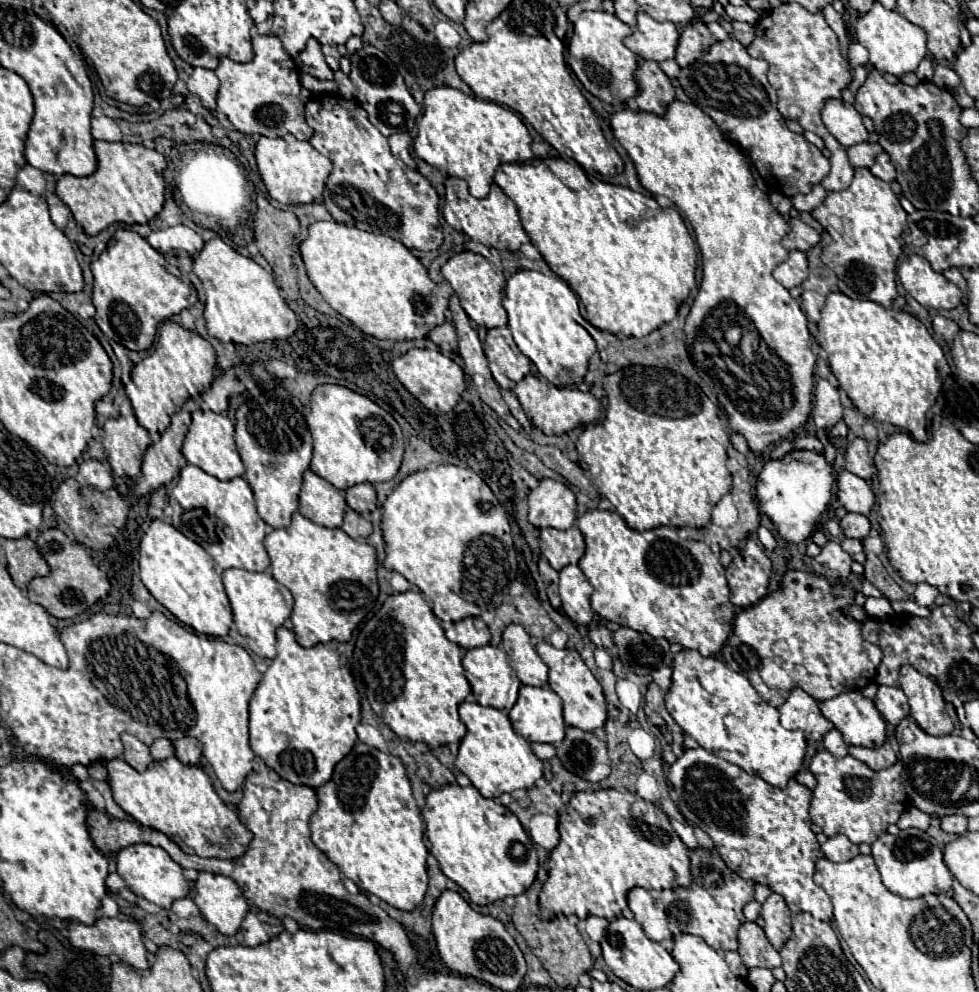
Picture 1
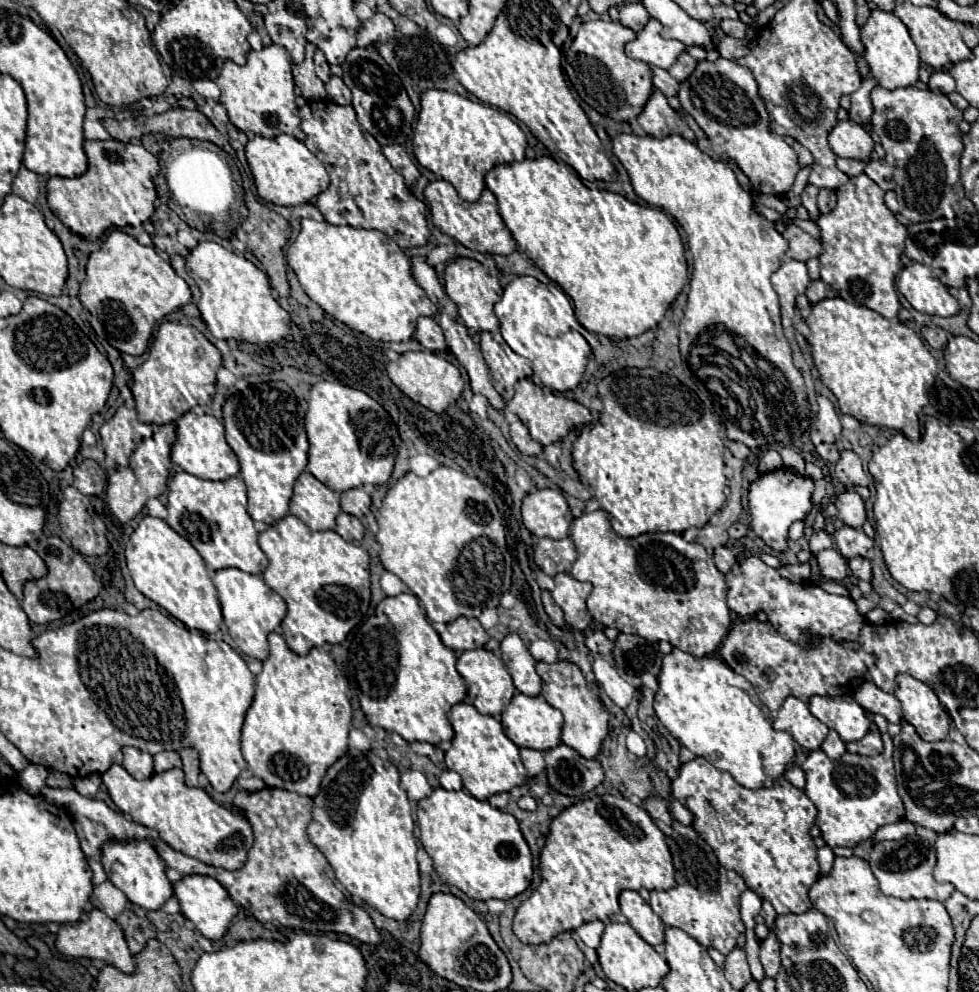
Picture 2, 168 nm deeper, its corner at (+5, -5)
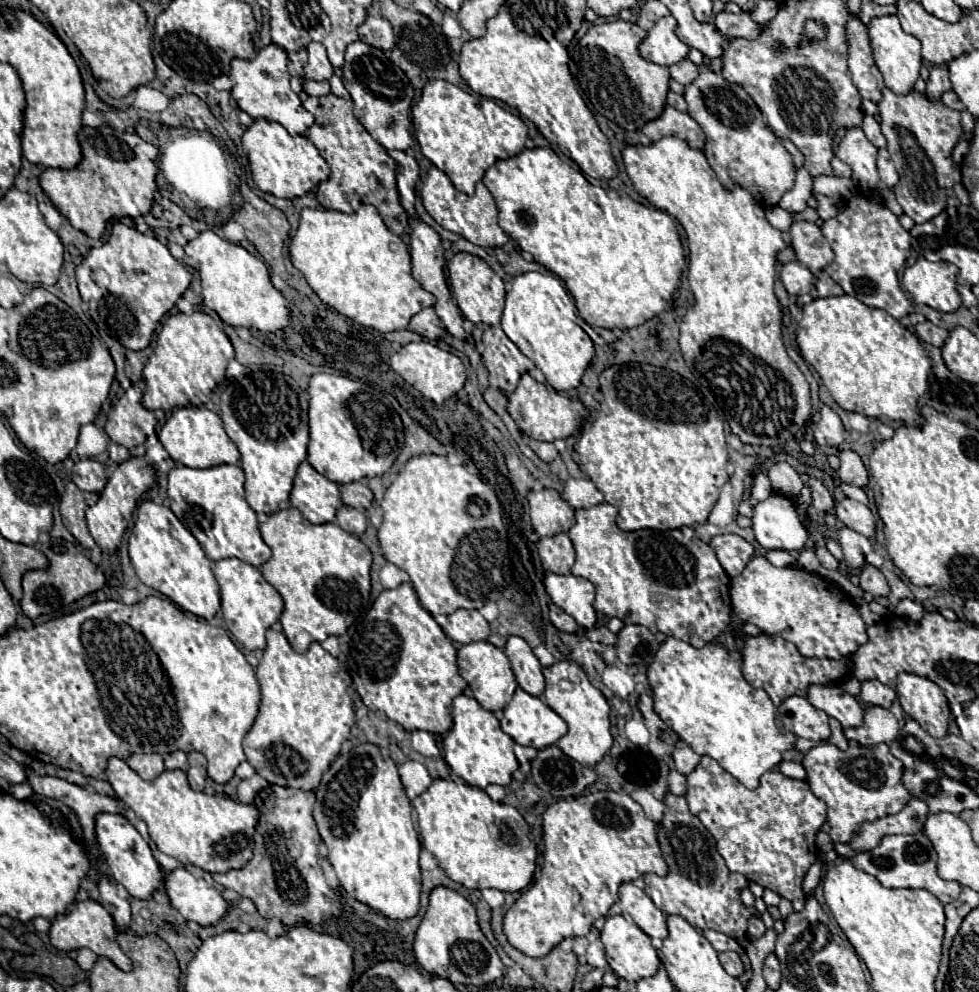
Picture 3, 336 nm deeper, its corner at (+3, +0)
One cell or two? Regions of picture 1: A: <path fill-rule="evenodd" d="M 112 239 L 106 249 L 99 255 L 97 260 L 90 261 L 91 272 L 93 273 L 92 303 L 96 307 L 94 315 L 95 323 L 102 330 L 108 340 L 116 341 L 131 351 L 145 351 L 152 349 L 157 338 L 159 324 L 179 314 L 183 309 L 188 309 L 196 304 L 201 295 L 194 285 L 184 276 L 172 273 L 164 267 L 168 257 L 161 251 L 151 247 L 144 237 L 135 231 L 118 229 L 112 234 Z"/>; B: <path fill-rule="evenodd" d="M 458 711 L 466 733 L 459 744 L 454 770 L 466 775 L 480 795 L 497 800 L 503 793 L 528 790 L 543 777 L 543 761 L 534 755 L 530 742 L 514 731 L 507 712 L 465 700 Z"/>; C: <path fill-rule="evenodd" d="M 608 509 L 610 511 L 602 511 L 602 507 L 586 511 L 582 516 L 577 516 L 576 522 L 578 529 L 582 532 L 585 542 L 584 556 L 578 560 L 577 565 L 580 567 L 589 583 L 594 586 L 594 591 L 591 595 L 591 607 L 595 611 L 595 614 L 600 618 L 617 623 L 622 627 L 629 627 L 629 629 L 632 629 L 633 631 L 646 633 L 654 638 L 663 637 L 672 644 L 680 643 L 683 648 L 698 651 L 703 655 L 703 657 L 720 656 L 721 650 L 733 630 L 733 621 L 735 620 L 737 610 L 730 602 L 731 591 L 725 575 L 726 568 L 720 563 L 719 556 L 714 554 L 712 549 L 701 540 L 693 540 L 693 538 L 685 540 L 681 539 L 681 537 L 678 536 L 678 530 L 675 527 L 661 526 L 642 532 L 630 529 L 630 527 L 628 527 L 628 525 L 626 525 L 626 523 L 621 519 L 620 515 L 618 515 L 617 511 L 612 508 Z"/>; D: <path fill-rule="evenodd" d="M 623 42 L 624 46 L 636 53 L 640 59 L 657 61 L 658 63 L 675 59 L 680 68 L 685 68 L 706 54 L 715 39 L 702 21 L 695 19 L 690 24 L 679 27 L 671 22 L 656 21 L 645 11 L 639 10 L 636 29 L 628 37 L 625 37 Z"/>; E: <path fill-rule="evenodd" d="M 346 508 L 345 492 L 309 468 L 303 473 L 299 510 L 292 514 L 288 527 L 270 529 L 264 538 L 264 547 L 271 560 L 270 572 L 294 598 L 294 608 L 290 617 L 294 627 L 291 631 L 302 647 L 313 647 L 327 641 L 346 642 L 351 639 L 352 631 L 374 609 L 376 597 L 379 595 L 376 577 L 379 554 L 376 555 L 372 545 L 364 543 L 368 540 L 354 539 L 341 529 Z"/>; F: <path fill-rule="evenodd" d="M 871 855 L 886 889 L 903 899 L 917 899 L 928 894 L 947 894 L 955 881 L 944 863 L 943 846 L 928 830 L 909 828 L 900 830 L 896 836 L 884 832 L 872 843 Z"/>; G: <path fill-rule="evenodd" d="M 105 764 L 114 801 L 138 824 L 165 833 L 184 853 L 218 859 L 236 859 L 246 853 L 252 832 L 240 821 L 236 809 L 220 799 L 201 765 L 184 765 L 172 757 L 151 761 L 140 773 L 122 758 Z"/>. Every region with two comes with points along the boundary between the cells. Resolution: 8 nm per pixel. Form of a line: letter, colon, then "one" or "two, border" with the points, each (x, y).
A: one
B: one
C: one
D: two, border (680, 27), (675, 47), (675, 58)
E: two, border (298, 512), (321, 526), (340, 528)
F: one
G: one

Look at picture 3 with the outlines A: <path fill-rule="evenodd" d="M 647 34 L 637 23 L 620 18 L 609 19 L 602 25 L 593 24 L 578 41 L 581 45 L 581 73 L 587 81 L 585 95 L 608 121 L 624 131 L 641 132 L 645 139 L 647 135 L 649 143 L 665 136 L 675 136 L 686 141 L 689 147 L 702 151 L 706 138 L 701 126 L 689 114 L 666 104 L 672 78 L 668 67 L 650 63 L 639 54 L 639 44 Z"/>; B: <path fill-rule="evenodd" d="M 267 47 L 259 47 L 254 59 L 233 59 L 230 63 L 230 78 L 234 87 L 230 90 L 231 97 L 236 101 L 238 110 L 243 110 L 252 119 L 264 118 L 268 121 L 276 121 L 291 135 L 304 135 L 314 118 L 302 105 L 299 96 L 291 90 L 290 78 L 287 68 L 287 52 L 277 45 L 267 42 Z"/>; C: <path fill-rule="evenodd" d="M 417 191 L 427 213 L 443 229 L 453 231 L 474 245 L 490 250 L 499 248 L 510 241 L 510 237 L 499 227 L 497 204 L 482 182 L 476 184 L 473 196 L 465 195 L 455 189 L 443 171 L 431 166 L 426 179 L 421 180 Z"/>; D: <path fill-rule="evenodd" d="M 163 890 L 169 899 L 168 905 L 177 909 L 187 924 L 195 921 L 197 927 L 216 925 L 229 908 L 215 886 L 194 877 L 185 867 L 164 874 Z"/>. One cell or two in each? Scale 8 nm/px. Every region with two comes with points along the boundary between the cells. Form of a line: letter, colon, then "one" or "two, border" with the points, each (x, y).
A: two, border (666, 104), (659, 116), (649, 120), (642, 127), (641, 131)
B: one
C: one
D: one

